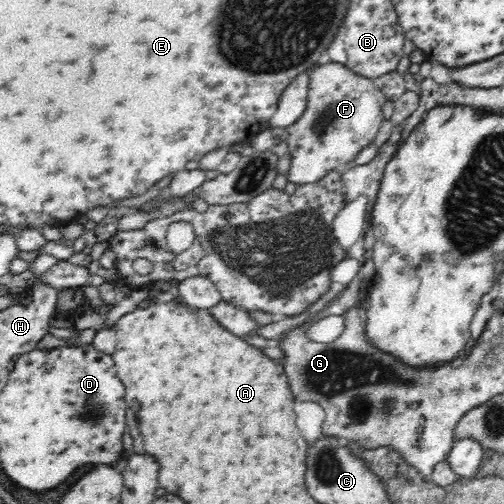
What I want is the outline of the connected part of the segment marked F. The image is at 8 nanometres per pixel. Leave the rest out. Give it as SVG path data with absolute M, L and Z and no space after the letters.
M330 62L308 72L310 84L306 110L298 122L288 126L288 153L291 165L288 181L296 186L318 182L328 171L352 162L376 138L382 126L382 106L387 101L374 79L356 74L344 63Z

